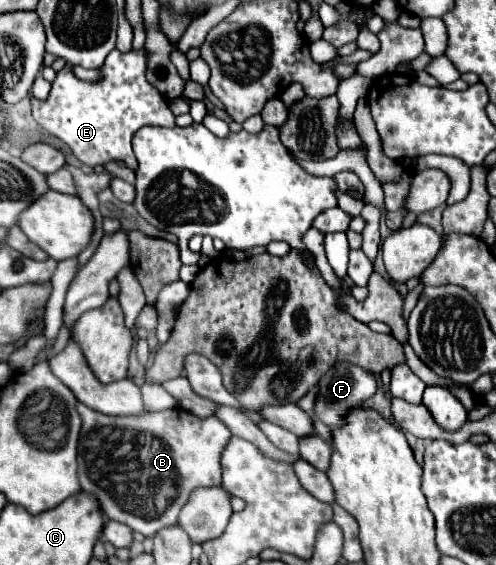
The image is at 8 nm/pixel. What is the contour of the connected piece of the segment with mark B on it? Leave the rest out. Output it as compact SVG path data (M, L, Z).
M76 402L82 418L78 440L78 480L82 490L94 494L108 520L118 520L134 532L154 536L158 530L174 526L180 508L186 504L190 492L198 486L218 486L222 480L220 458L230 442L232 432L216 416L198 418L184 408L164 410L142 416L106 416L82 402Z

